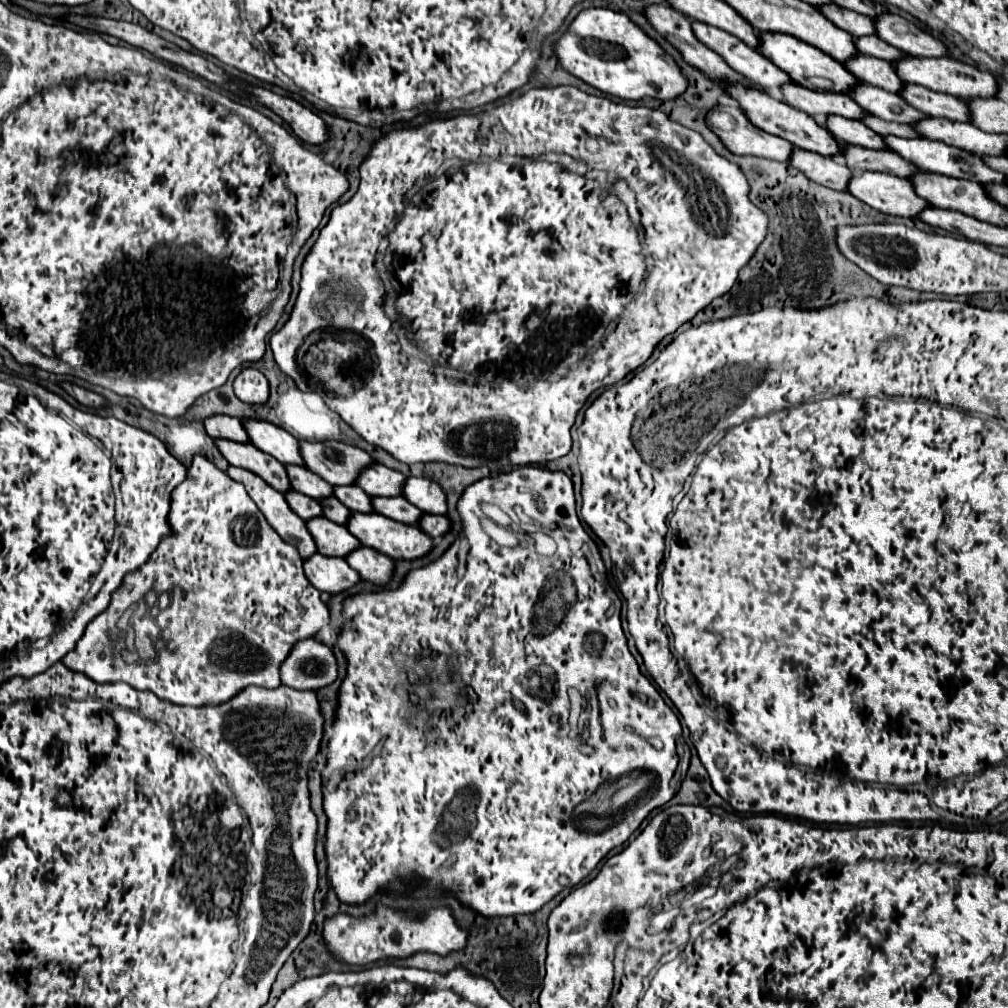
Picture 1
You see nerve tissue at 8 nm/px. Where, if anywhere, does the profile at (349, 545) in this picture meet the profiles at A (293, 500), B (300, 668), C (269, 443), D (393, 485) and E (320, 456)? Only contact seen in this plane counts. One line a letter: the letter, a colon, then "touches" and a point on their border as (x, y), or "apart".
A: touches (314, 516)
B: apart
C: apart
D: apart
E: apart

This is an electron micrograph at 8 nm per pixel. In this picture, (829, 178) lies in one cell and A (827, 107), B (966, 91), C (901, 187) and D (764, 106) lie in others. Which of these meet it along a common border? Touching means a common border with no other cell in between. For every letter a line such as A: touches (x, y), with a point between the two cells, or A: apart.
A: apart
B: apart
C: touches (849, 183)
D: touches (817, 153)

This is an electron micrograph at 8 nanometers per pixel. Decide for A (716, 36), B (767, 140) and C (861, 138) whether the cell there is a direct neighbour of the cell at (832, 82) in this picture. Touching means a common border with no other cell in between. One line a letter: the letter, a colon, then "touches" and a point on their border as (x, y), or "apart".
A: touches (776, 65)
B: apart
C: apart

